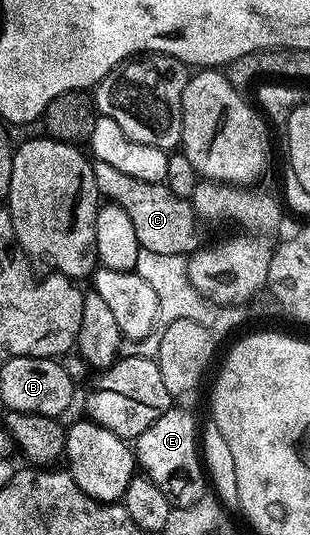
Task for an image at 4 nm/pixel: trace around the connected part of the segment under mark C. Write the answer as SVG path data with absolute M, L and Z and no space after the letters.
M94 160L93 170L98 194L112 204L123 207L123 211L131 215L135 239L139 239L142 249L155 251L155 255L189 255L198 248L199 218L186 198L175 195L162 182L123 175L123 171L119 171L119 167L111 167L111 163Z

